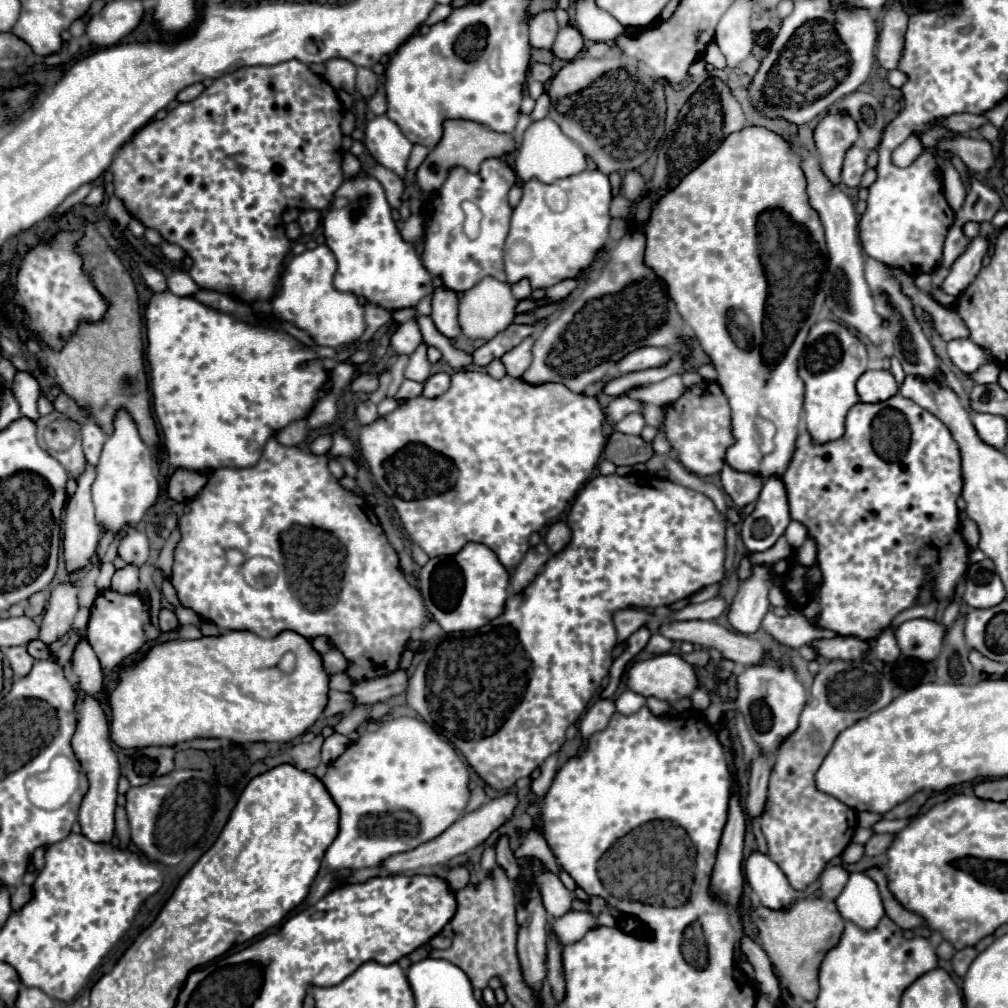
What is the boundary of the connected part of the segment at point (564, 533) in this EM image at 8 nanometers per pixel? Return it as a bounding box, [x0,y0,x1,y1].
[546,522,570,554]

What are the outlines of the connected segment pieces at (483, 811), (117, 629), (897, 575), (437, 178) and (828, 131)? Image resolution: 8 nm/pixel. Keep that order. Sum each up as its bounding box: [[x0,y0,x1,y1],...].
[[382,794,518,874],[88,590,150,670],[782,394,968,642],[418,120,516,198],[814,110,858,182]]

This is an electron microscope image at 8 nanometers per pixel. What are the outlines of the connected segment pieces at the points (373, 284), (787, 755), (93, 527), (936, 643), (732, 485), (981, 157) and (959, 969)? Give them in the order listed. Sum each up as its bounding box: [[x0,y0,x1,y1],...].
[[324,172,432,312],[760,660,892,890],[64,464,102,574],[896,618,948,662],[722,466,764,508],[940,136,996,172],[952,948,976,976]]

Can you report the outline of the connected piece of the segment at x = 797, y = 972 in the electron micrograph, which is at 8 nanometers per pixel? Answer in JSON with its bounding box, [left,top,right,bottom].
[752,898,844,1002]

